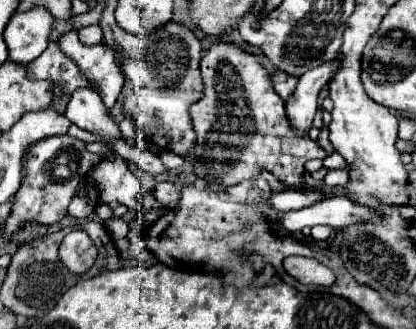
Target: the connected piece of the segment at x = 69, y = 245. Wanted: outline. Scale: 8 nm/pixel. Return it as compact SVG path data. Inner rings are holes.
M72 230L60 244L60 260L72 274L84 274L90 270L97 257L98 251L84 230Z

